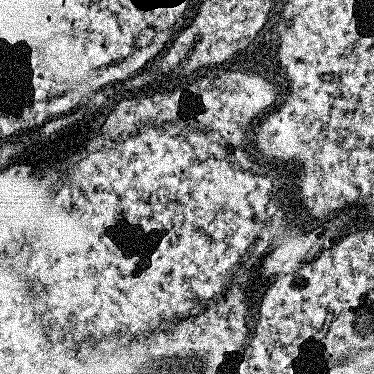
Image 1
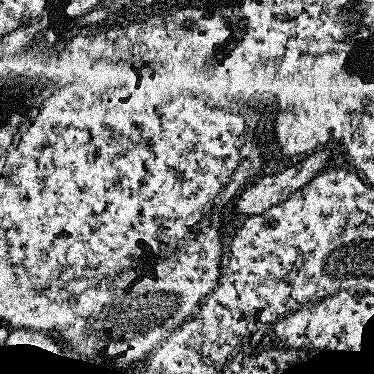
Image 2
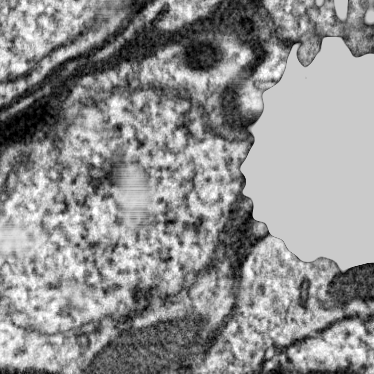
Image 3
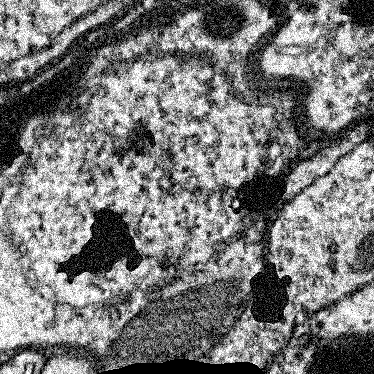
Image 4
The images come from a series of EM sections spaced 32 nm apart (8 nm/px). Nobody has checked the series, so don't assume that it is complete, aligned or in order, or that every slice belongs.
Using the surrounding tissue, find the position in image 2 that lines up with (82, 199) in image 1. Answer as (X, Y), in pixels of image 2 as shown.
(54, 136)

